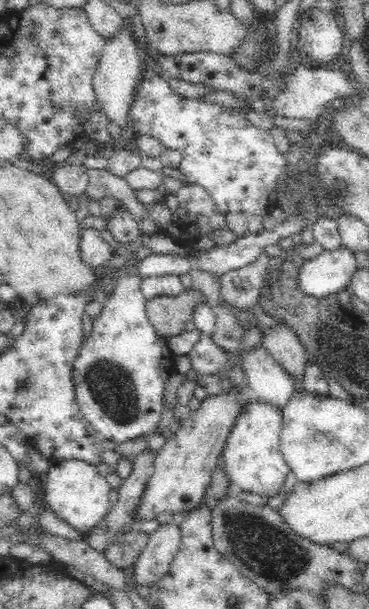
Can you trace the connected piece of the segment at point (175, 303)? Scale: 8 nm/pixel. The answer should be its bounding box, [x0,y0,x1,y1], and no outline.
[146,287,213,338]

